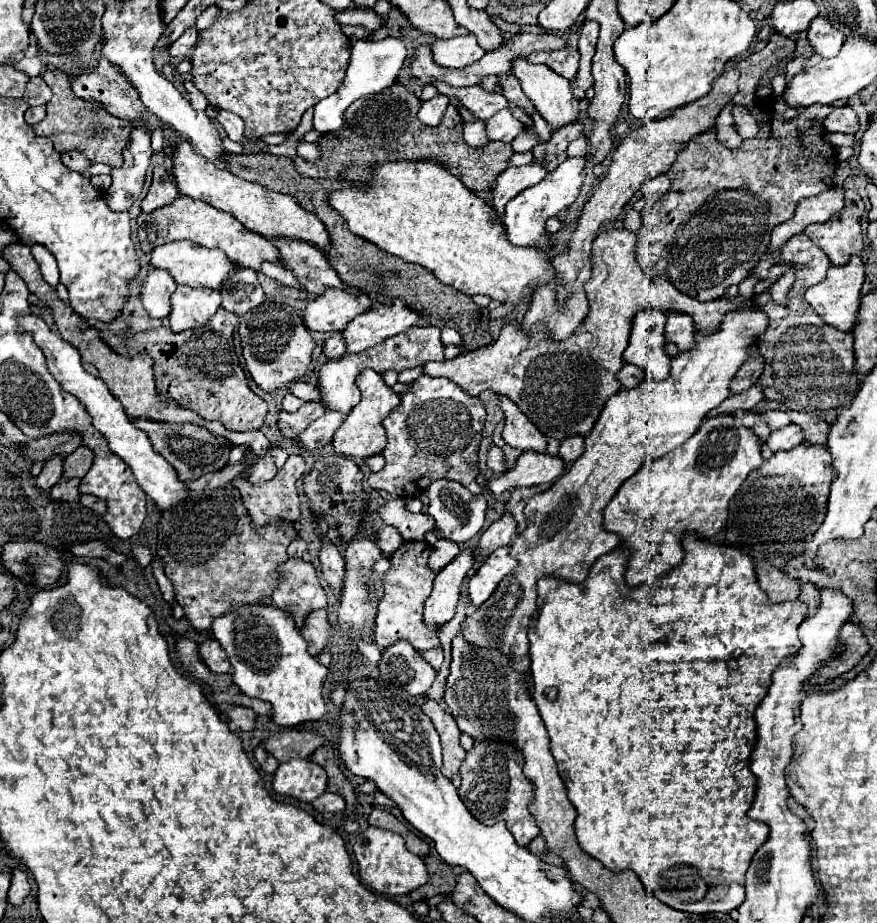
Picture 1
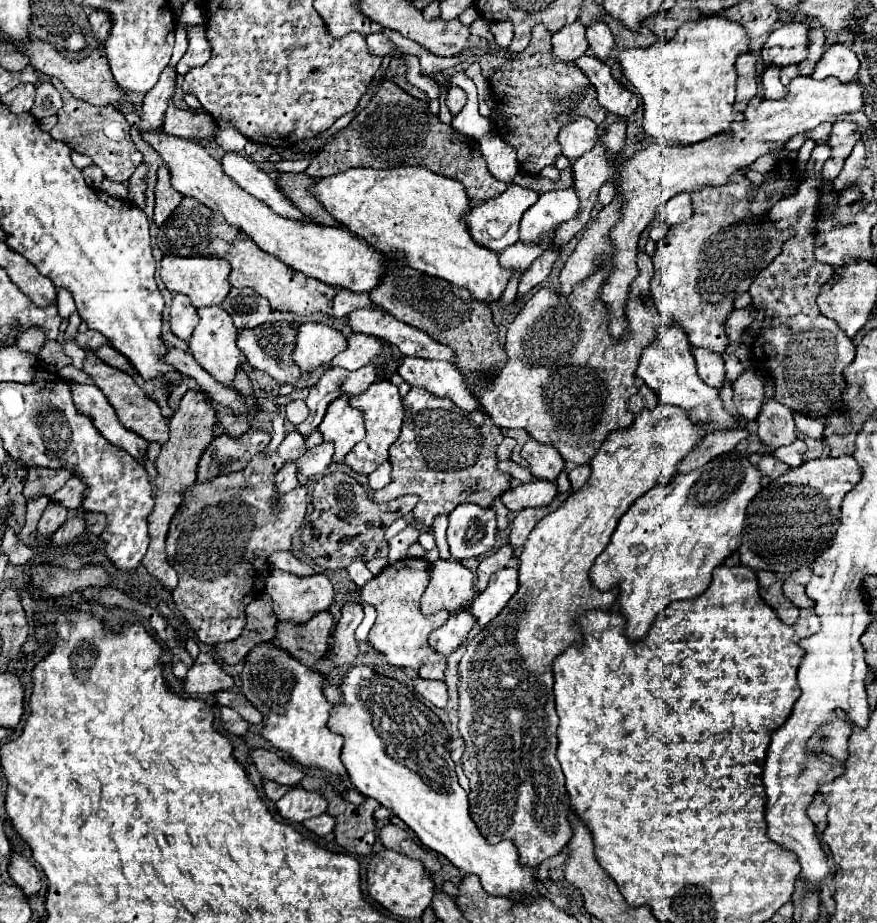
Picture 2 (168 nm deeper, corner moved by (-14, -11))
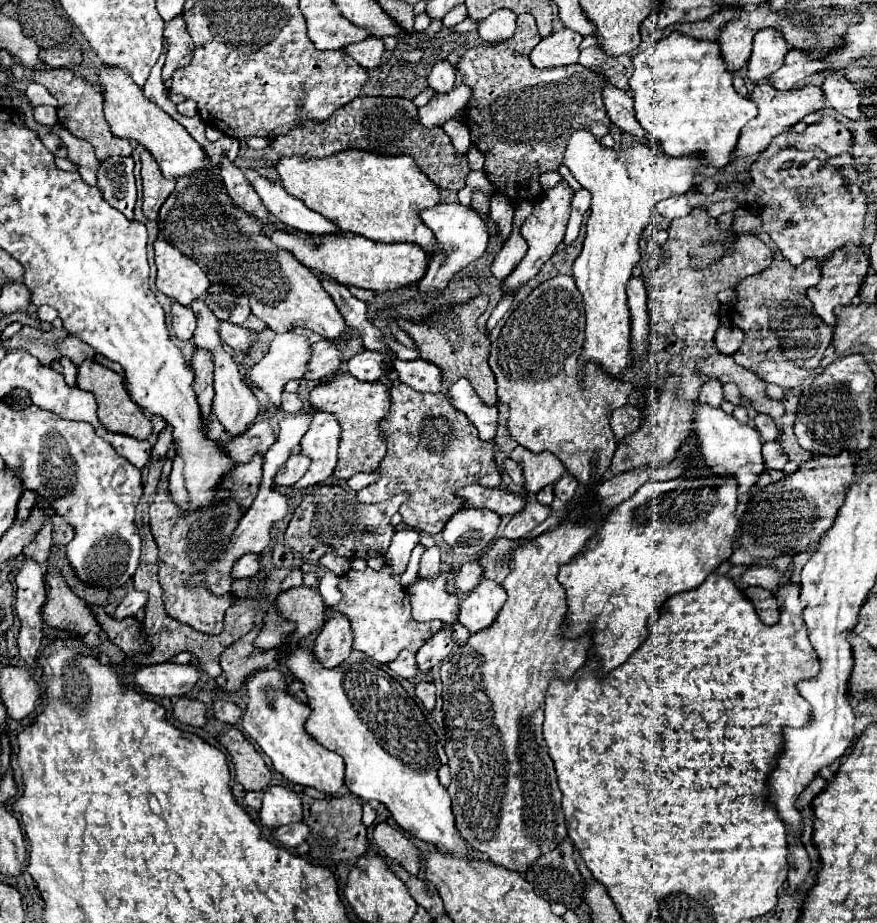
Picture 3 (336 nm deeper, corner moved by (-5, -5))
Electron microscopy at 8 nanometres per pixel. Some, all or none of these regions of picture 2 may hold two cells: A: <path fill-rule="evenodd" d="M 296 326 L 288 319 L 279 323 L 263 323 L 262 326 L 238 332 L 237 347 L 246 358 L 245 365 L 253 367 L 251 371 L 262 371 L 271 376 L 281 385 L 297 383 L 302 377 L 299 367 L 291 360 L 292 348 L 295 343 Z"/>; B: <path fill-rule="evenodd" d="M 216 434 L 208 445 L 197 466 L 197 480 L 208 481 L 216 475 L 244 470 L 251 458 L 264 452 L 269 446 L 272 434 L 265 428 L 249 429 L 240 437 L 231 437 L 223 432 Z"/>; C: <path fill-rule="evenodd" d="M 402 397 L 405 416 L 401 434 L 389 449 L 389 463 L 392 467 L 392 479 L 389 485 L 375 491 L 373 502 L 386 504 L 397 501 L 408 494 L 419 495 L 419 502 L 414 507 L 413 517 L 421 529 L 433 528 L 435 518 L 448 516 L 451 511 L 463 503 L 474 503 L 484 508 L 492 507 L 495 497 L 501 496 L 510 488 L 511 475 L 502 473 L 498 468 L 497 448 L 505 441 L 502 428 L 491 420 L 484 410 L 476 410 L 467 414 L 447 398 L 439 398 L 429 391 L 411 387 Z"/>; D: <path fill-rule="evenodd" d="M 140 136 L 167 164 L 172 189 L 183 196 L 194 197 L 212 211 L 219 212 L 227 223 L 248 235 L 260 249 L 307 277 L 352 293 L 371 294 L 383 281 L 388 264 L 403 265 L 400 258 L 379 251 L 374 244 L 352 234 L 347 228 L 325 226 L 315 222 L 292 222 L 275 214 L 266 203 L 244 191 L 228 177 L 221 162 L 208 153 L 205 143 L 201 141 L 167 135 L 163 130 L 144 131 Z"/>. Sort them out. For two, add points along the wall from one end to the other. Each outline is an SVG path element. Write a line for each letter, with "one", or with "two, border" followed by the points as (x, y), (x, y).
A: one
B: one
C: one
D: one

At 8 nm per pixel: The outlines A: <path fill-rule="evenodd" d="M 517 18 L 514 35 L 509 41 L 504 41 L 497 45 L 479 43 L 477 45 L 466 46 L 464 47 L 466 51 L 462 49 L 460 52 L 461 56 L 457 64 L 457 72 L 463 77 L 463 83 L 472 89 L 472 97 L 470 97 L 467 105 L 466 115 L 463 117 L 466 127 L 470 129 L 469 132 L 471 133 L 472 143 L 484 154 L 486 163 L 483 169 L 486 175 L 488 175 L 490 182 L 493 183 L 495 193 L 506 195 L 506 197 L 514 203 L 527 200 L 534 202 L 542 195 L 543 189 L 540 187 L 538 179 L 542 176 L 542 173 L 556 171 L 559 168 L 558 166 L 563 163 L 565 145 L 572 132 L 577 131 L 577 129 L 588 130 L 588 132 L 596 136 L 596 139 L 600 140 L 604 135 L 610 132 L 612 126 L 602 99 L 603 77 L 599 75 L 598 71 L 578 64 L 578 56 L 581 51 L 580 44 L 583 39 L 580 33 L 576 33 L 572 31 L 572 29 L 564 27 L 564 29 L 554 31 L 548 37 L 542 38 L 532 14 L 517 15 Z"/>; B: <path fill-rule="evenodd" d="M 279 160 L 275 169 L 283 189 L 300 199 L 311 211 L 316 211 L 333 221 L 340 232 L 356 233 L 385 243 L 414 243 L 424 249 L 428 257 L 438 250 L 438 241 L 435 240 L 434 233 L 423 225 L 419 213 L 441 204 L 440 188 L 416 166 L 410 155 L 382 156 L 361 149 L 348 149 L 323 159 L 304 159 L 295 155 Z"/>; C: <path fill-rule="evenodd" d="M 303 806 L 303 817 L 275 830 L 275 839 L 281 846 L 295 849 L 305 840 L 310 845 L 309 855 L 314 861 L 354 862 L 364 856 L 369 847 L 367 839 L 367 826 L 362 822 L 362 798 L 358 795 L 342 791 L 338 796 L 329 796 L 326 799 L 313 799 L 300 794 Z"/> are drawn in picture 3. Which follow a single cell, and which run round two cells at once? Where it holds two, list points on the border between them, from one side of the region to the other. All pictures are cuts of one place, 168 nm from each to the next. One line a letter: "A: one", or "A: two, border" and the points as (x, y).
A: two, border (542, 38), (528, 55), (529, 60), (535, 66), (548, 67), (573, 62), (577, 63)
B: one
C: two, border (300, 820), (306, 824), (310, 832), (306, 840)

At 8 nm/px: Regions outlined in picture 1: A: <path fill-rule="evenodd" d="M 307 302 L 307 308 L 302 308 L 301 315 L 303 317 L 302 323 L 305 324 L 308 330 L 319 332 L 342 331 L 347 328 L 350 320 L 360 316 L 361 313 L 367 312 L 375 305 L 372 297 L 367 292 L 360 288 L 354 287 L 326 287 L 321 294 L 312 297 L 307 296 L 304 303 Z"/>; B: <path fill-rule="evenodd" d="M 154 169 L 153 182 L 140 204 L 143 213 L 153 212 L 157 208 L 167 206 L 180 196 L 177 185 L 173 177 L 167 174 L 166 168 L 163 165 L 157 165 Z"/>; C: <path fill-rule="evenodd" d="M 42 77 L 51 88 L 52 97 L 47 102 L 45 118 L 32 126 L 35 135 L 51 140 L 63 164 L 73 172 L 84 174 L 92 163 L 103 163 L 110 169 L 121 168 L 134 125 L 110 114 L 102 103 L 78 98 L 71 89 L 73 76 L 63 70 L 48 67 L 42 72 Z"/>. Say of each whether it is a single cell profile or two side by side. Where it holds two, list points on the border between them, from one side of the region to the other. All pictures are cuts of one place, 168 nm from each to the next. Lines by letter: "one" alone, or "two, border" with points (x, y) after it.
A: one
B: one
C: two, border (61, 155), (65, 151), (76, 150), (92, 162)

